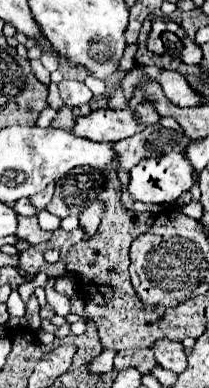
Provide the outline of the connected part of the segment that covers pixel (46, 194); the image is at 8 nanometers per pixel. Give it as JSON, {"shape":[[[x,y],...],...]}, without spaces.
{"shape":[[[50,184],[44,192],[34,194],[34,196],[30,198],[30,202],[32,202],[34,206],[40,206],[40,210],[44,210],[44,208],[46,208],[46,204],[52,200],[52,194],[54,194],[54,184]]]}

